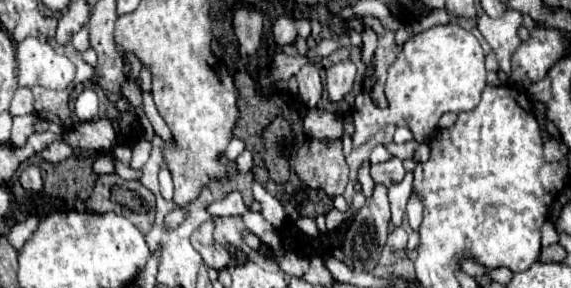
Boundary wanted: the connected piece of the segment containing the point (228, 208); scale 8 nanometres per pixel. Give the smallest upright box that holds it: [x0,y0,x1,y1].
[207,192,243,218]

